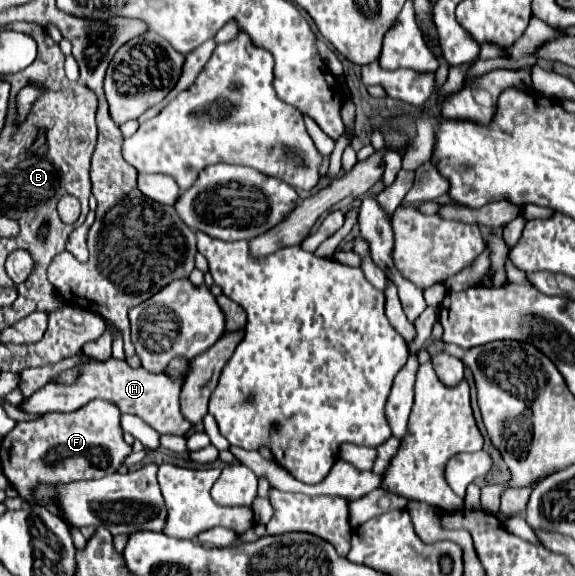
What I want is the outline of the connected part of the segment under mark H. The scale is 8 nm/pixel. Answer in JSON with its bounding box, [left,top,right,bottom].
[21,358,193,434]

